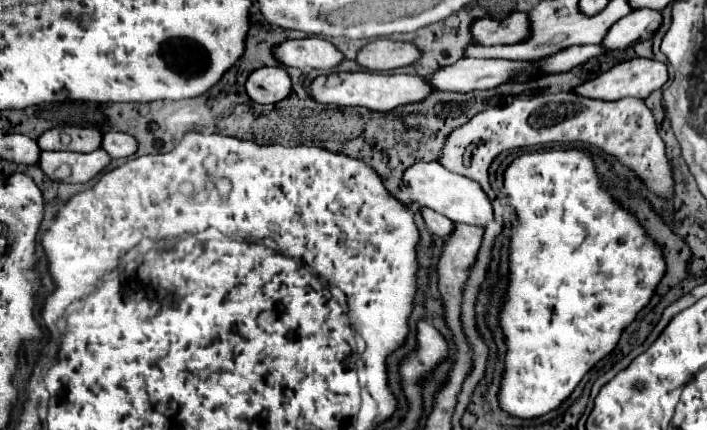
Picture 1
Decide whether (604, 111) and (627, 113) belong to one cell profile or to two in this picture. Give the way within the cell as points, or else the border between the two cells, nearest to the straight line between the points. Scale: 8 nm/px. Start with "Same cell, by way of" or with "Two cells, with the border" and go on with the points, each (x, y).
Same cell, by way of (606, 110), (617, 118)

